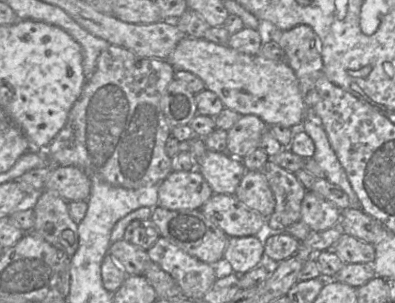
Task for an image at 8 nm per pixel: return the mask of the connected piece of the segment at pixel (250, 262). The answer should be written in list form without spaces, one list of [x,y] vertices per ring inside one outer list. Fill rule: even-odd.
[[[264,235],[230,237],[223,257],[234,273],[249,272],[265,261]]]

